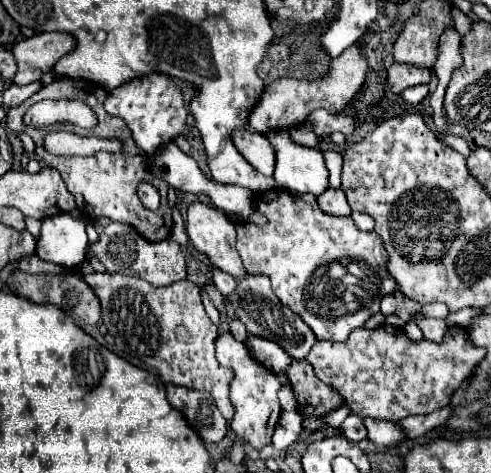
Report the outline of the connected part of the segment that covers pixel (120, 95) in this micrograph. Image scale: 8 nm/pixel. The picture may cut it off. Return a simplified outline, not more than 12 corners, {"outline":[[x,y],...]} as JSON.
{"outline":[[164,74],[114,88],[104,102],[148,156],[186,128],[182,90]]}

